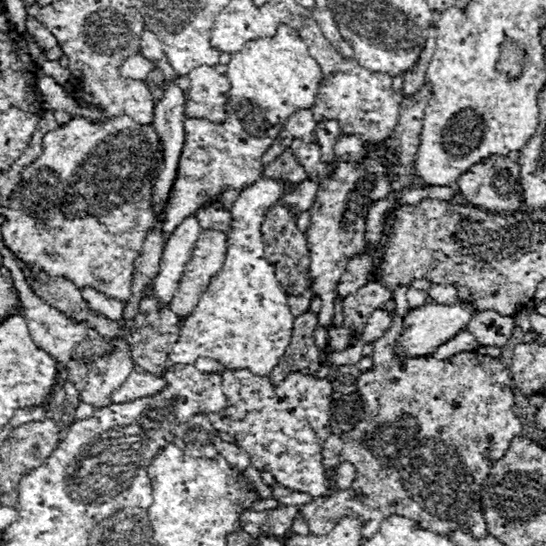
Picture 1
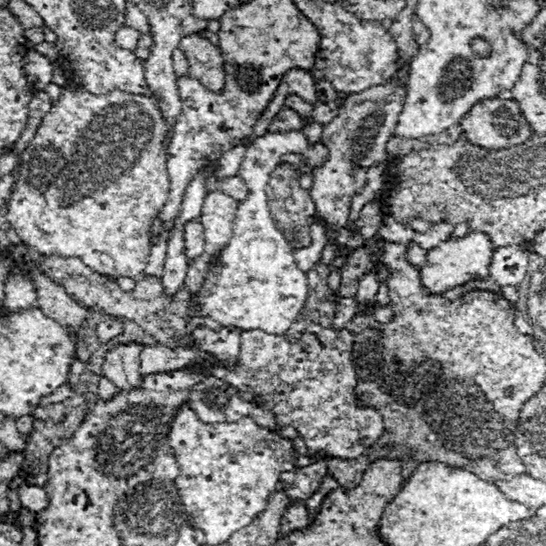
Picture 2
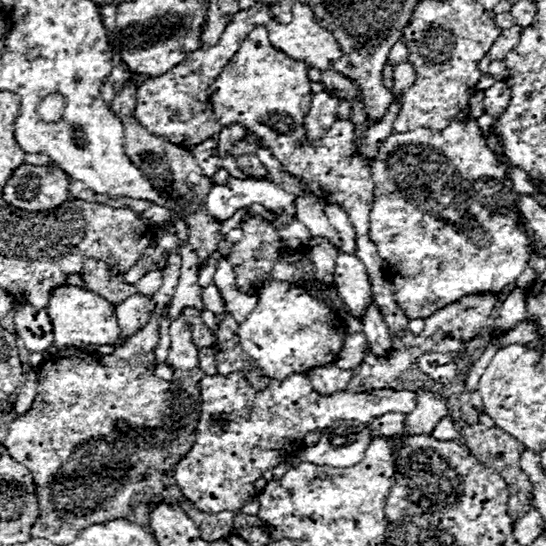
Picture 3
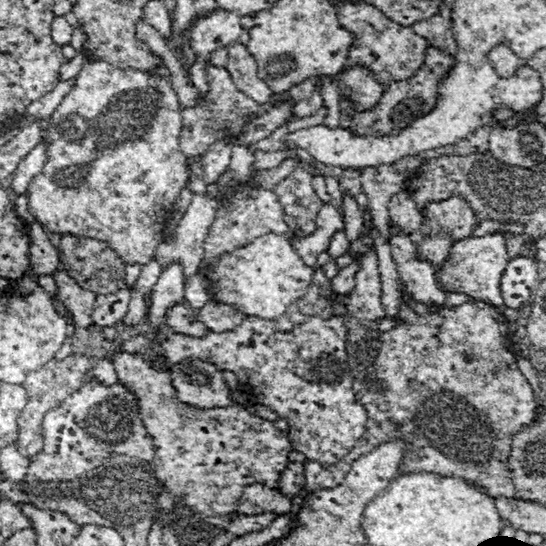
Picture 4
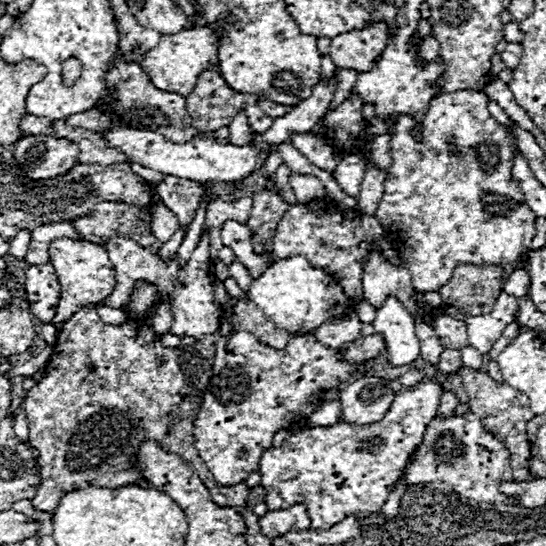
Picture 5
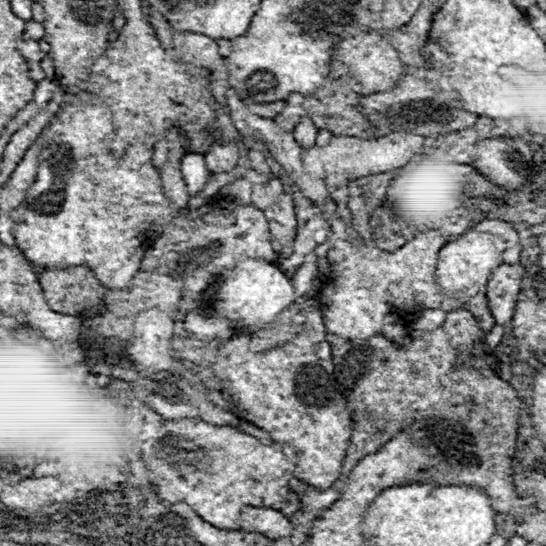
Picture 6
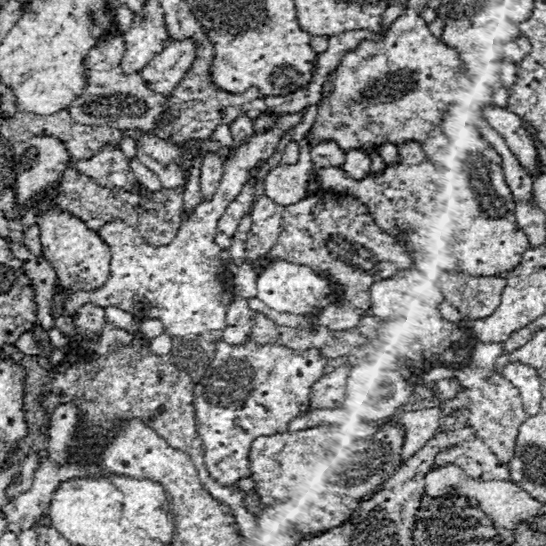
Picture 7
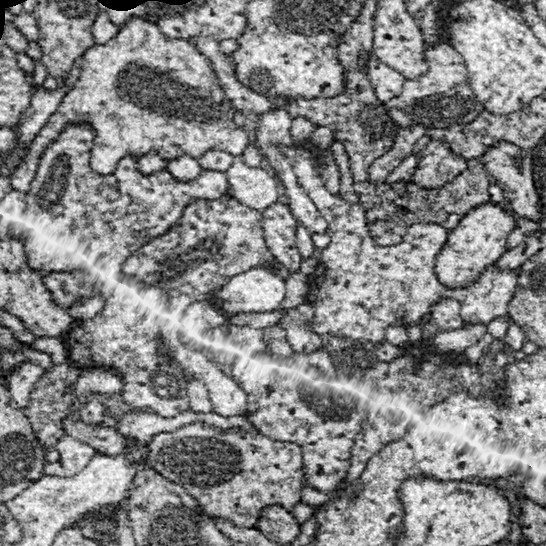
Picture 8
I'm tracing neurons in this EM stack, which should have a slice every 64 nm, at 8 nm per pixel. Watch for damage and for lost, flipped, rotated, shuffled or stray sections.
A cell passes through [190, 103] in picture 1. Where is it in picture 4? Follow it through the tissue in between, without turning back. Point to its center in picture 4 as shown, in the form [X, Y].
[244, 70]

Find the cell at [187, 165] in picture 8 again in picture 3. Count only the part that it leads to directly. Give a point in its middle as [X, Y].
[333, 212]

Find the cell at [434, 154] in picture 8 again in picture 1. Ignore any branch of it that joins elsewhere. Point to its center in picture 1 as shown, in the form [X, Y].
[496, 259]

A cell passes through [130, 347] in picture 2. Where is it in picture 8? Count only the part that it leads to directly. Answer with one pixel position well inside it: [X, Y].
[234, 474]

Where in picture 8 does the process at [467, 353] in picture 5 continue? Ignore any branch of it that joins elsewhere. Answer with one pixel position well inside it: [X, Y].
[57, 349]

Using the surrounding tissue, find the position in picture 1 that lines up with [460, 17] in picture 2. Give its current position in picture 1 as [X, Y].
[472, 77]

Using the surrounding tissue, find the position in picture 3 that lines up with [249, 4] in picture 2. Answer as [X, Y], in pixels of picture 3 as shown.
[280, 50]

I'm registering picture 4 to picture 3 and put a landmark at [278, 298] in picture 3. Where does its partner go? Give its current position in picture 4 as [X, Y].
[272, 243]

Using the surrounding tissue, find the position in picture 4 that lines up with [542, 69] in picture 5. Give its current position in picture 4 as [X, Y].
[30, 40]

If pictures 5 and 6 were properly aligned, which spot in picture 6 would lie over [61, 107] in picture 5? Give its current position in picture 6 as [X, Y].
[484, 107]

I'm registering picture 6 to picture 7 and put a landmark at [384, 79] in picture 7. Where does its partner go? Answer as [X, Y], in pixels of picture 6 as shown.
[163, 84]

